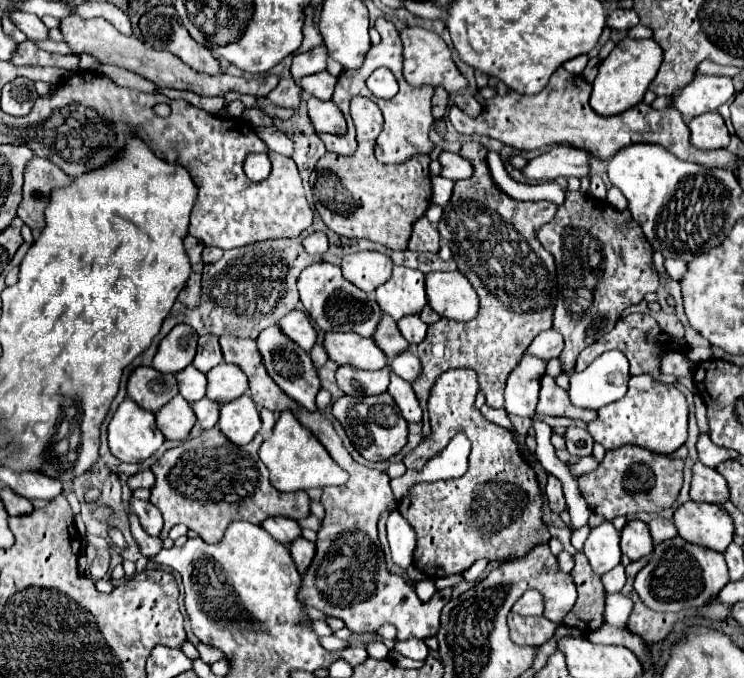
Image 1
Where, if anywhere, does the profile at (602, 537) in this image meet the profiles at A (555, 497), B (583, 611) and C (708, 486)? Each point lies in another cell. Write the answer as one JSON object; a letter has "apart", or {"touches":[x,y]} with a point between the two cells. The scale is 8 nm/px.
{"A":"apart","B":{"touches":[589,564]},"C":"apart"}

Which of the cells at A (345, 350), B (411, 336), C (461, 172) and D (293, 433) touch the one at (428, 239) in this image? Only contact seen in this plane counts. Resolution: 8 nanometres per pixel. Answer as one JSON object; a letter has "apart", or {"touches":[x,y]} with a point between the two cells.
{"A":"apart","B":"apart","C":"apart","D":"apart"}

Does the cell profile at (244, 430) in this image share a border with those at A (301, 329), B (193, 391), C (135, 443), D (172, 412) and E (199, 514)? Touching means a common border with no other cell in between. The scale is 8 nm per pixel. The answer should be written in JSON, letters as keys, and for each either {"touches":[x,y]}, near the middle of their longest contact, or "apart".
{"A":"apart","B":"apart","C":"apart","D":"apart","E":{"touches":[232,440]}}

